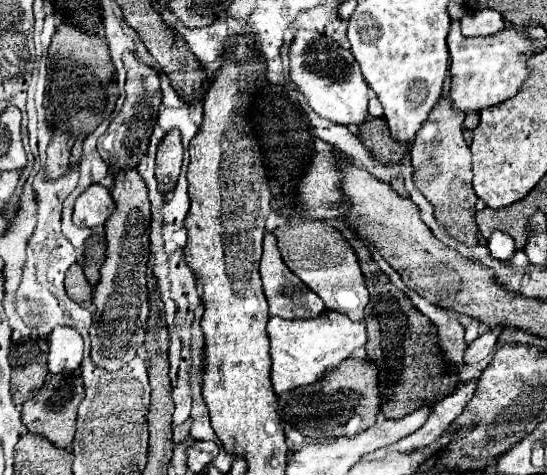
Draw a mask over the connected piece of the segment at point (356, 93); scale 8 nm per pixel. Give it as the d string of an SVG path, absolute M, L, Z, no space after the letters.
M297 30L289 46L289 78L305 96L307 104L321 116L343 126L361 126L367 116L369 88L361 76L359 64L349 50L331 46L331 38L311 30Z

